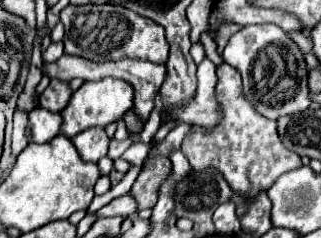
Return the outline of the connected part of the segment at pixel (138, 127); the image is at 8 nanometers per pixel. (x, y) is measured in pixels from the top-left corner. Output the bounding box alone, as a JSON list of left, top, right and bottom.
[123,107,145,137]

